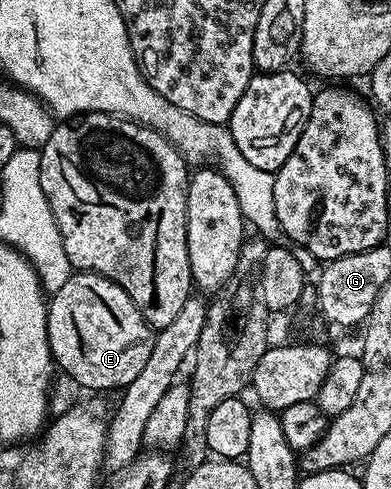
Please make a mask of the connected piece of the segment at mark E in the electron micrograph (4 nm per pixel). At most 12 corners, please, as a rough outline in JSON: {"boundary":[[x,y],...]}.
{"boundary":[[73,272],[48,301],[52,360],[123,390],[154,347],[134,299]]}

